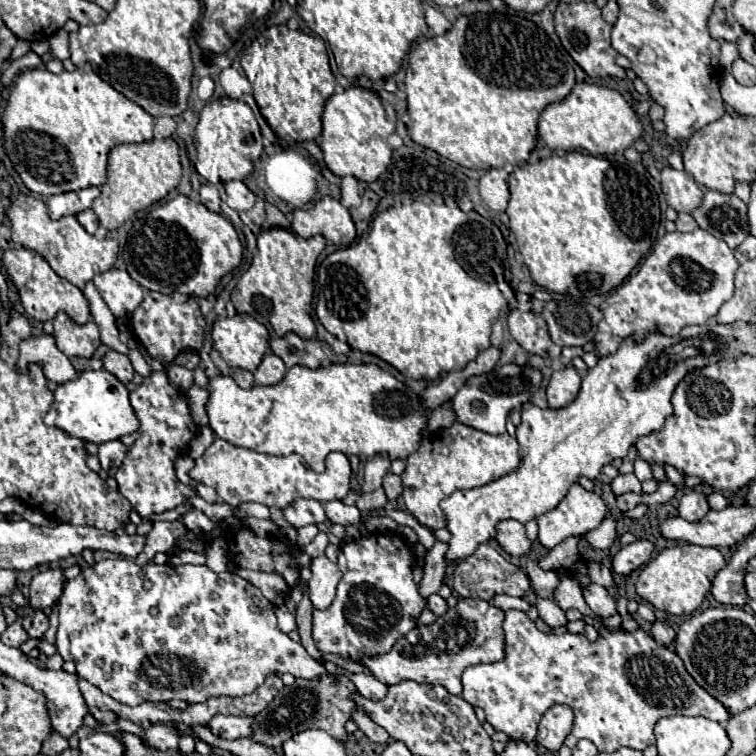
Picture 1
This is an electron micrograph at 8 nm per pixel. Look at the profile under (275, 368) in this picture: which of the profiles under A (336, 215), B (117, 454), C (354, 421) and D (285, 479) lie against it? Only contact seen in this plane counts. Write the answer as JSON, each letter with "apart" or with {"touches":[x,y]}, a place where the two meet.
{"A":"apart","B":"apart","C":{"touches":[272,384]},"D":"apart"}

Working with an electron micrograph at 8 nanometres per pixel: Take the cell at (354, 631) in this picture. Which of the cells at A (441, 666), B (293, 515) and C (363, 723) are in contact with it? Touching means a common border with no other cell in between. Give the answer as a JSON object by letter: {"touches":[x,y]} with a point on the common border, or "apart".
{"A":{"touches":[390,647]},"B":"apart","C":"apart"}

